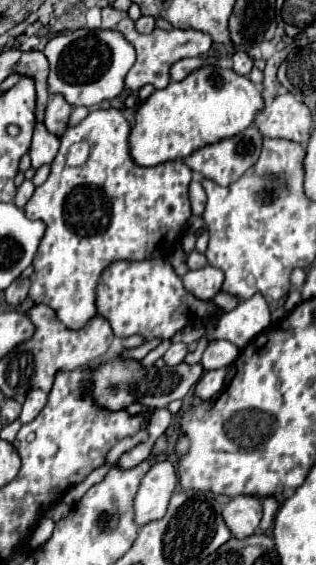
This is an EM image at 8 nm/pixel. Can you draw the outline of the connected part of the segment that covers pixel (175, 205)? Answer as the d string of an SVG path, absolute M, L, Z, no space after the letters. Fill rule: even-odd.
M94 109L78 127L70 127L62 135L62 145L52 161L48 179L36 187L24 211L30 219L46 223L46 233L34 257L34 273L30 275L30 299L50 305L66 329L82 329L96 315L96 283L102 269L116 259L140 261L146 257L166 257L180 237L182 225L190 219L188 185L192 169L176 159L156 167L140 167L128 153L130 123L124 115L110 109Z

